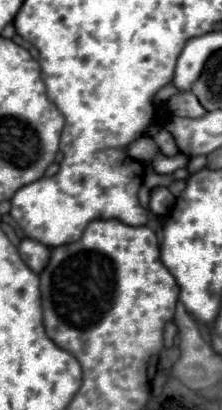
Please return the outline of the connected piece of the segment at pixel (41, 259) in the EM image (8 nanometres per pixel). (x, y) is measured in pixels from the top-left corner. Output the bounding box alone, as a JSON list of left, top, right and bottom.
[19,238,51,272]

